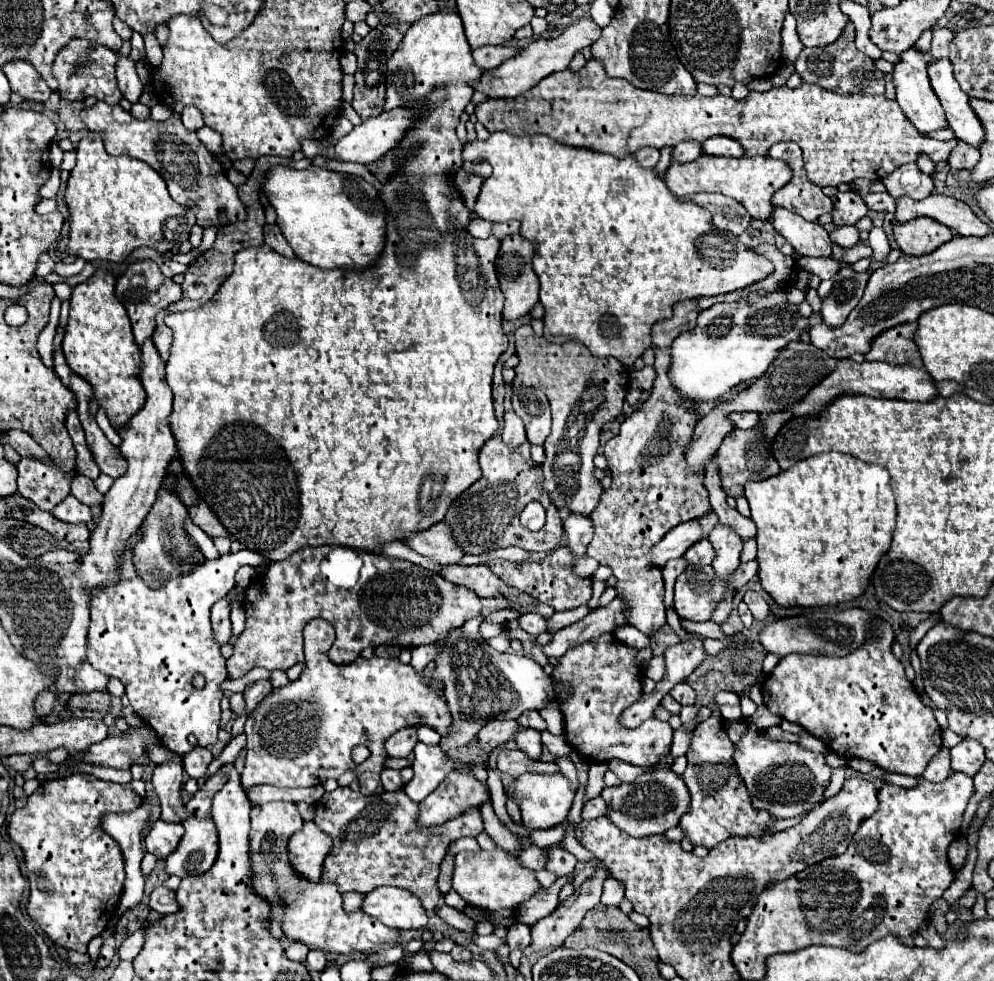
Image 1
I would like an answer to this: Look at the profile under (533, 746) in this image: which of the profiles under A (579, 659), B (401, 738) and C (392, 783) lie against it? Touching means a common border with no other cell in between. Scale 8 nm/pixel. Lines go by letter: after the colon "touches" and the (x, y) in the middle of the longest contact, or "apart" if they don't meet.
A: apart
B: apart
C: apart

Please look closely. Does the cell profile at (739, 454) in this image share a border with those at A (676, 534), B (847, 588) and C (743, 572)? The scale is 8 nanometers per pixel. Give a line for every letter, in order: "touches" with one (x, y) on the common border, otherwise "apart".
A: apart
B: touches (758, 480)
C: apart

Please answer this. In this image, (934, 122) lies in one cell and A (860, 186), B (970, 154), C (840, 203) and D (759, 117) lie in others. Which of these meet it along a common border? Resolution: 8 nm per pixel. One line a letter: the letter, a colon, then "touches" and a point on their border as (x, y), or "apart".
A: apart
B: apart
C: apart
D: touches (908, 118)

